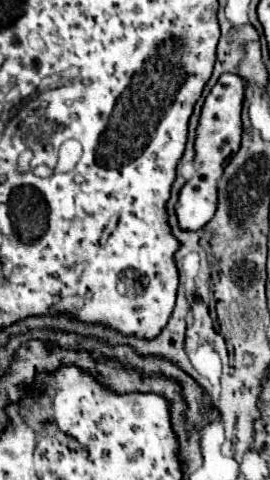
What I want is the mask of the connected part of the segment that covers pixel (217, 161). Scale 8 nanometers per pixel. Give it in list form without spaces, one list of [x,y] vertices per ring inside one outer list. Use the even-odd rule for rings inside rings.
[[[224,73],[220,75],[218,83],[208,93],[202,113],[196,127],[196,141],[194,141],[194,177],[180,189],[176,215],[178,215],[178,227],[184,231],[198,231],[202,229],[216,211],[216,183],[224,171],[224,165],[230,159],[230,153],[236,153],[240,149],[240,135],[242,135],[242,99],[244,99],[244,87],[246,81],[238,75]]]

